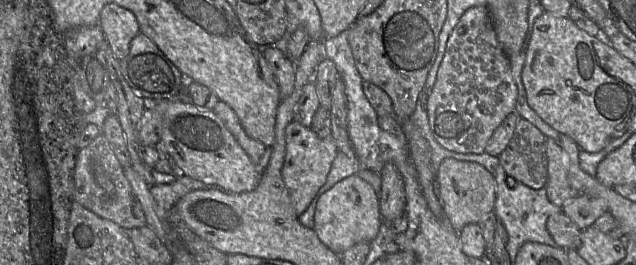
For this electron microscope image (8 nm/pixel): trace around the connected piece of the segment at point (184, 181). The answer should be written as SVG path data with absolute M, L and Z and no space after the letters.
M178 175L177 179L171 184L151 185L150 192L158 205L165 211L169 211L187 193L208 188L213 188L213 186L206 185L188 176Z

